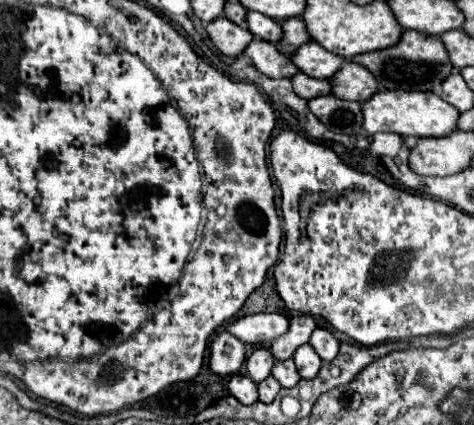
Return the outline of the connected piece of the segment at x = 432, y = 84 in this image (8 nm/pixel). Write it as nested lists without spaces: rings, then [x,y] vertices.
[[[406,30],[402,34],[402,40],[396,46],[374,50],[374,52],[364,52],[360,56],[354,56],[352,60],[368,68],[380,82],[380,88],[384,90],[402,88],[402,90],[430,90],[430,92],[440,94],[440,84],[454,70],[452,62],[448,60],[448,52],[442,40],[438,36],[428,36],[424,32],[414,32],[414,30]]]

